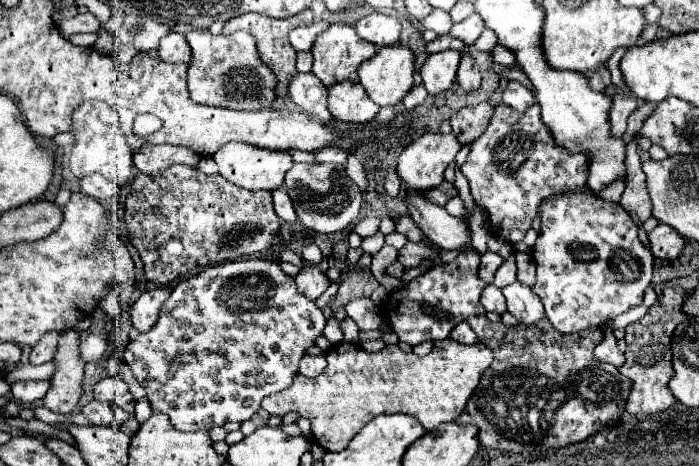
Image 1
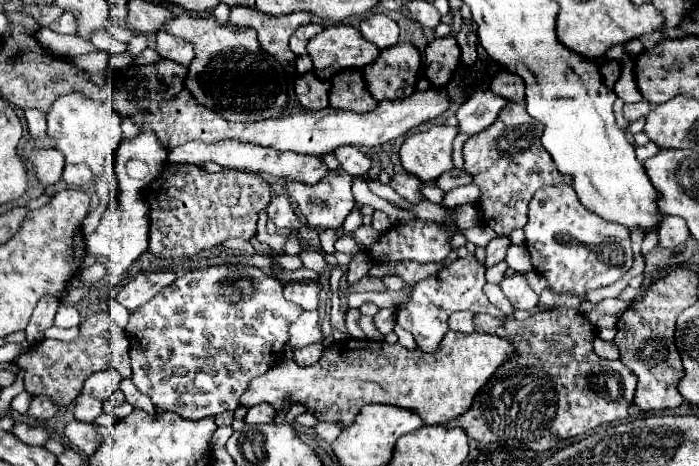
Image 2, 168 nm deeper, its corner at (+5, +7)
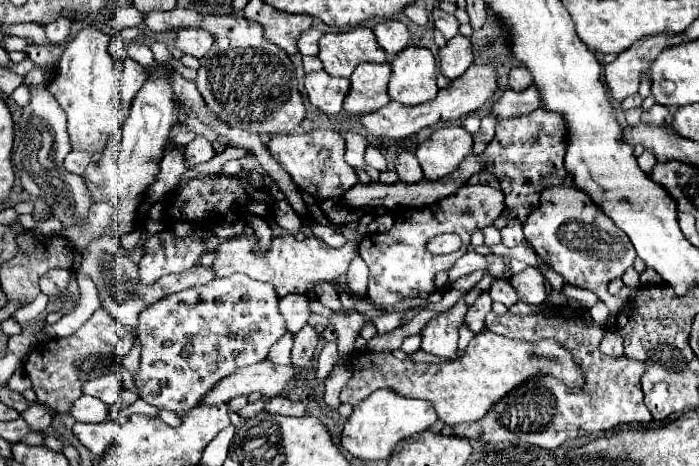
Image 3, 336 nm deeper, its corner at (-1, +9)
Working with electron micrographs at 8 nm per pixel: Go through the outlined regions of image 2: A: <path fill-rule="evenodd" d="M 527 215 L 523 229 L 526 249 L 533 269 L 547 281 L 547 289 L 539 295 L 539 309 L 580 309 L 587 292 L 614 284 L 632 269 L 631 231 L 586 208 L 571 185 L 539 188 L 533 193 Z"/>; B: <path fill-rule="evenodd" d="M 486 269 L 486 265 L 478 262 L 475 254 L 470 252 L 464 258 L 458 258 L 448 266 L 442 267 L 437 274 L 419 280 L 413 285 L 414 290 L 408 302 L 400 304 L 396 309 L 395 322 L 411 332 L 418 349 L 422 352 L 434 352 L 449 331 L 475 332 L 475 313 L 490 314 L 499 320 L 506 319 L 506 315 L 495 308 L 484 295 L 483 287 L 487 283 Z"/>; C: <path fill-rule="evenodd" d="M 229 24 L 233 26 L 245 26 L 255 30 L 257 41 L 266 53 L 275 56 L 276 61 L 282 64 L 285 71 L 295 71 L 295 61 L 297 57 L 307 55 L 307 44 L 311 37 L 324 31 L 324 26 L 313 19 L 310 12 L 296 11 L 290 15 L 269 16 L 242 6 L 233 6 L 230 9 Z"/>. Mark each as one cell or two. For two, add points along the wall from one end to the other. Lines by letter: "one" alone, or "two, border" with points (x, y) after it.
A: one
B: two, border (475, 312), (469, 310), (454, 311), (447, 319), (449, 330)
C: two, border (313, 19), (299, 26), (288, 40), (288, 47), (297, 56)

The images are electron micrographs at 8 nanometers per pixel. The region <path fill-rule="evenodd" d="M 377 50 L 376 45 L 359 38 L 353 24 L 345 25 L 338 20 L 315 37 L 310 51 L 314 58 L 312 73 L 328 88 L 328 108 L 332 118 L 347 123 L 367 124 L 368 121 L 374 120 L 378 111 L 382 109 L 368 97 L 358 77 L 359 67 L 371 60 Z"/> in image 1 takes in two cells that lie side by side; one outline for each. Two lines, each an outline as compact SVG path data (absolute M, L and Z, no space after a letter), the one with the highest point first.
M335 20L326 31L319 33L315 37L310 53L313 55L314 62L312 73L318 77L327 88L336 85L341 81L360 82L358 77L359 67L377 53L378 47L372 43L360 39L353 24L345 25Z
M341 81L328 88L328 108L332 118L347 123L367 124L382 108L374 103L360 82Z

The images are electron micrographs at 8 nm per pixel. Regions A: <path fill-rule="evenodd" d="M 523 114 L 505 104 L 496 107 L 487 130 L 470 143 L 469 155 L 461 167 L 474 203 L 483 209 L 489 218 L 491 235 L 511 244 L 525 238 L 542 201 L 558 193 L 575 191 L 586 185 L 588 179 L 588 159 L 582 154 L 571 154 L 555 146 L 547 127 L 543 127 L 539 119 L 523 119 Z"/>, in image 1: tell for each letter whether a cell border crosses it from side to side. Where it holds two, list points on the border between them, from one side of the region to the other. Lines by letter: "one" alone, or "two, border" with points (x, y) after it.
A: one

